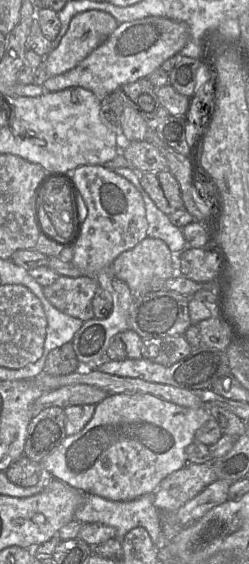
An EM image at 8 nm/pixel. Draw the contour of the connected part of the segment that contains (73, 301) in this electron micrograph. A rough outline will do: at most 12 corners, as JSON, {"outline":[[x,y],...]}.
{"outline":[[60,275],[43,293],[56,309],[95,318],[96,277]]}

